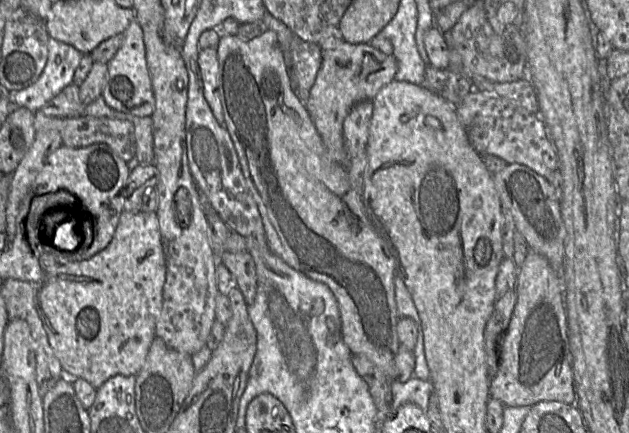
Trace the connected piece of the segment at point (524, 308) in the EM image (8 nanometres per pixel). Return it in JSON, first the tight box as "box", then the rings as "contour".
{"box":[489,250,576,407],"contour":[[[529,250],[518,268],[515,291],[517,300],[503,336],[498,369],[489,383],[490,397],[508,407],[543,401],[576,405],[562,276],[544,256]]]}

